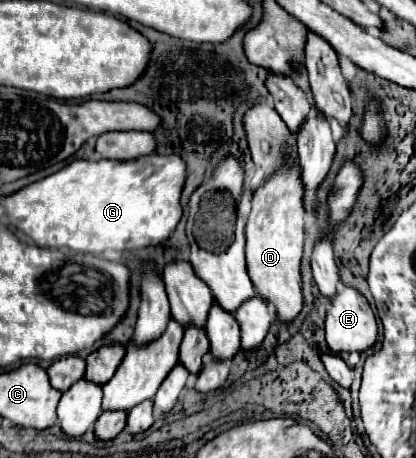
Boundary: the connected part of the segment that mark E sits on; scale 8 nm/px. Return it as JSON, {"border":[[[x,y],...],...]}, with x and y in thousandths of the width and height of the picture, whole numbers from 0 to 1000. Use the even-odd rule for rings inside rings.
{"border":[[[815,620],[805,646],[791,659],[786,672],[786,699],[781,699],[781,729],[786,729],[786,755],[796,769],[849,769],[849,764],[882,764],[906,742],[906,703],[897,690],[897,677],[882,659],[882,651],[849,624]]]}

